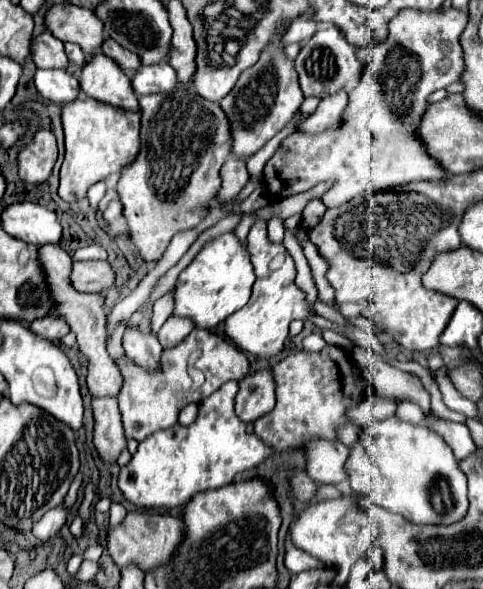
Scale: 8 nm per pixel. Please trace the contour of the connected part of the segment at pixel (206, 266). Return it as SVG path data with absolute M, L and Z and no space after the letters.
M225 232L215 240L209 240L193 262L179 274L175 290L175 310L173 316L193 318L197 328L213 330L227 316L237 312L247 304L251 296L251 286L255 282L255 272L249 260L247 244L241 242L235 232Z

